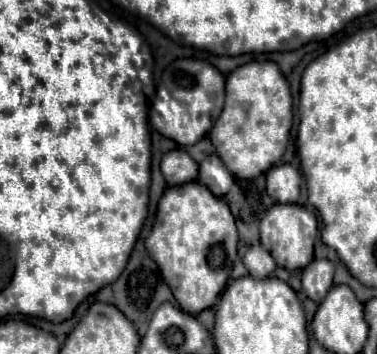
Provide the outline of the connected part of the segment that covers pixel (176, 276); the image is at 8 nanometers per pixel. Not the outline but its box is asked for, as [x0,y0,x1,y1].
[145,181,237,315]

